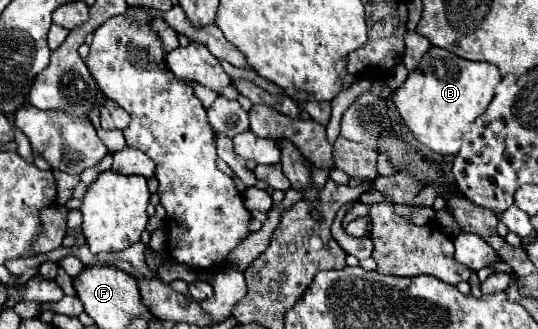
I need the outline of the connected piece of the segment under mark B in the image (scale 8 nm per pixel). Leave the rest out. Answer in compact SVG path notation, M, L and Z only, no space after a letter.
M431 46L417 68L411 70L407 80L393 92L391 100L421 144L437 154L457 154L463 134L471 122L485 112L499 82L501 74L493 64L463 60L449 50Z

